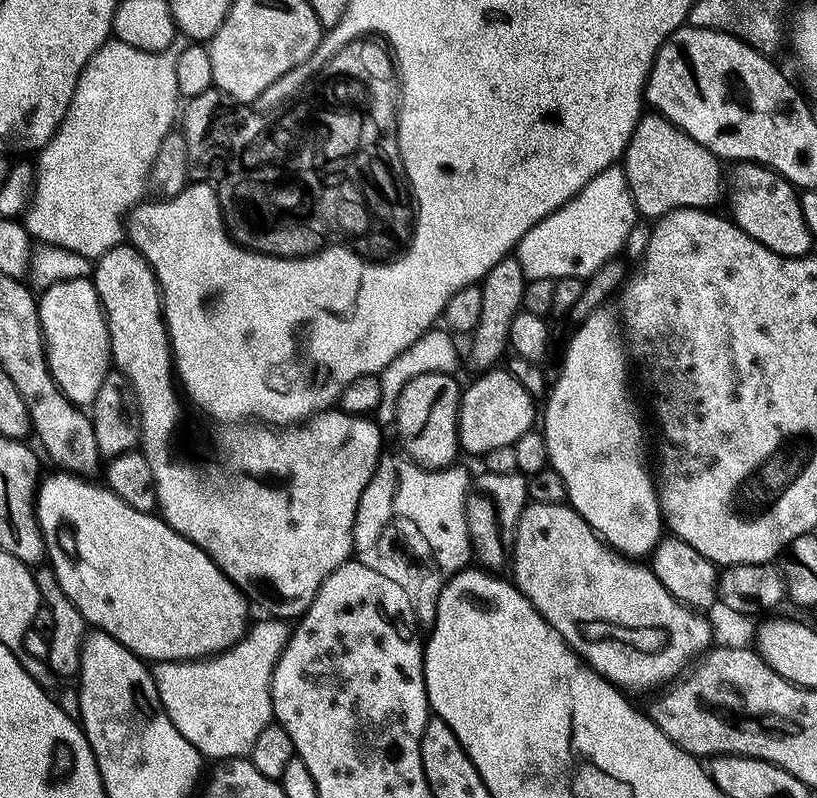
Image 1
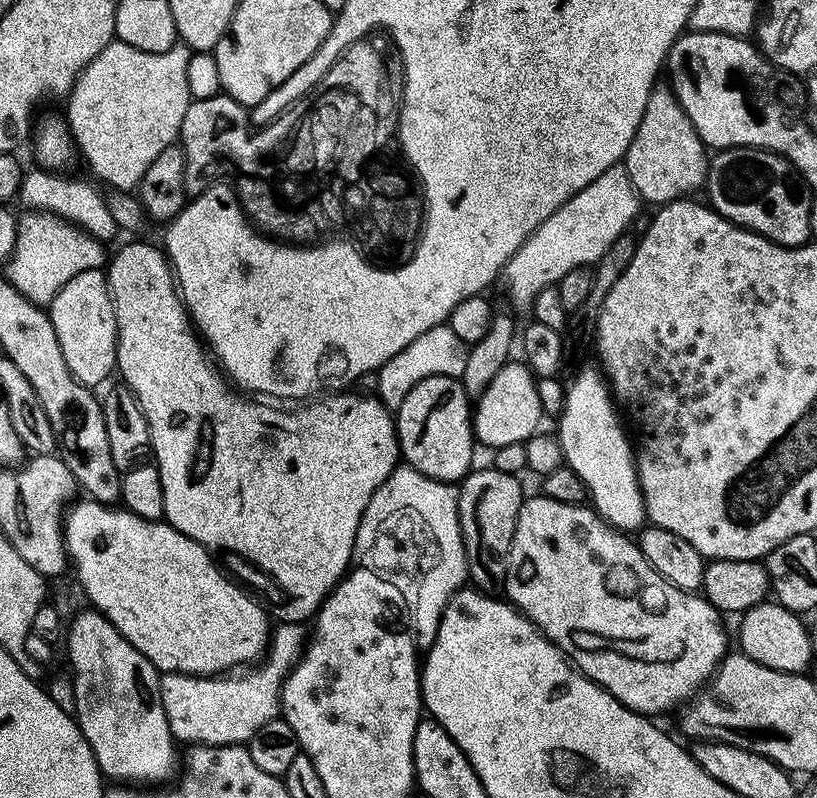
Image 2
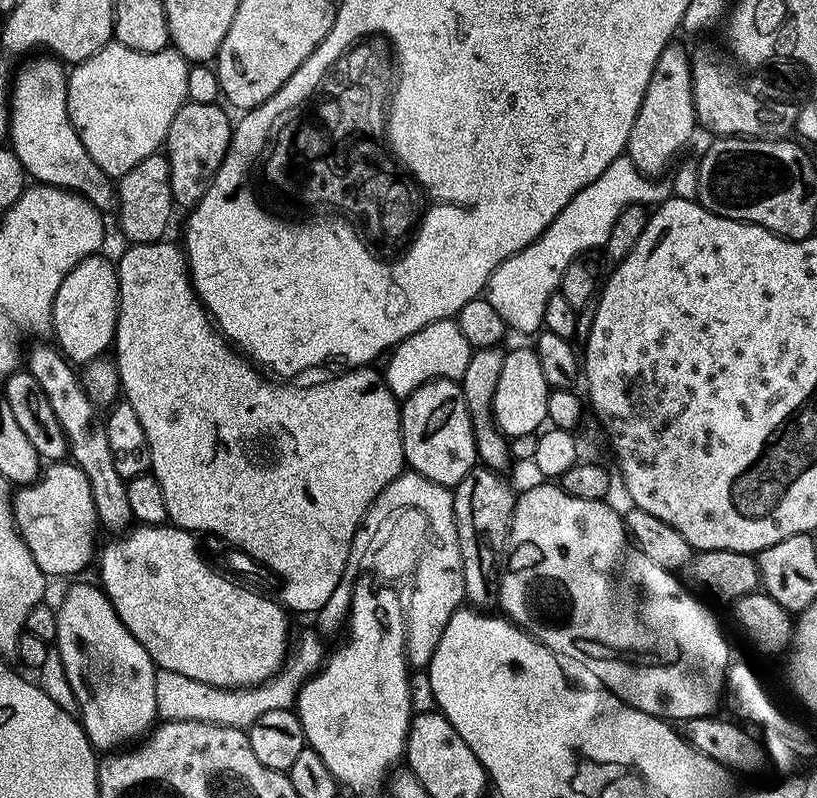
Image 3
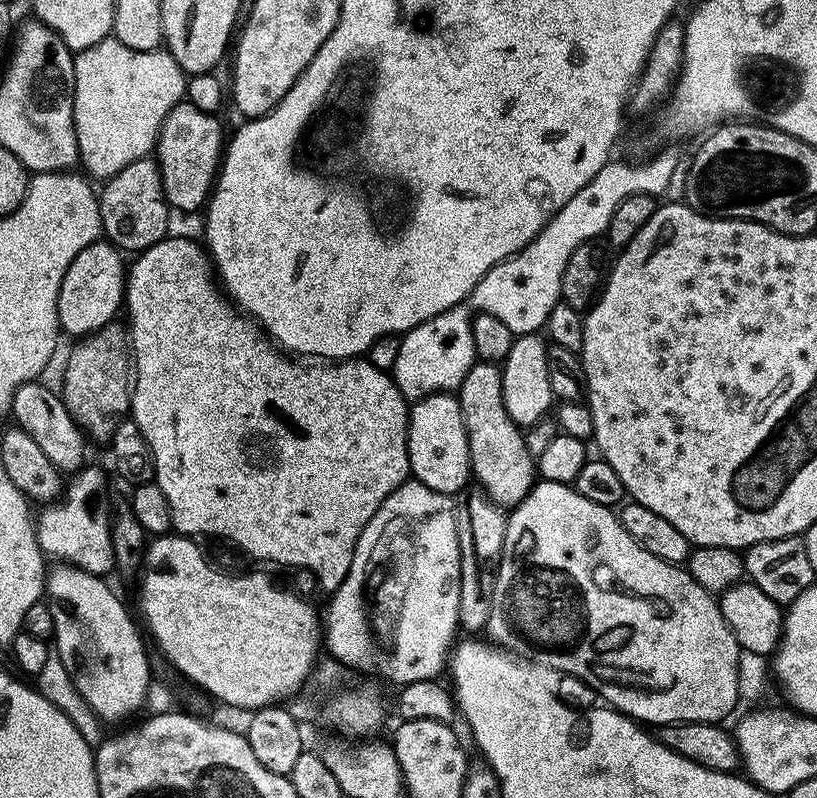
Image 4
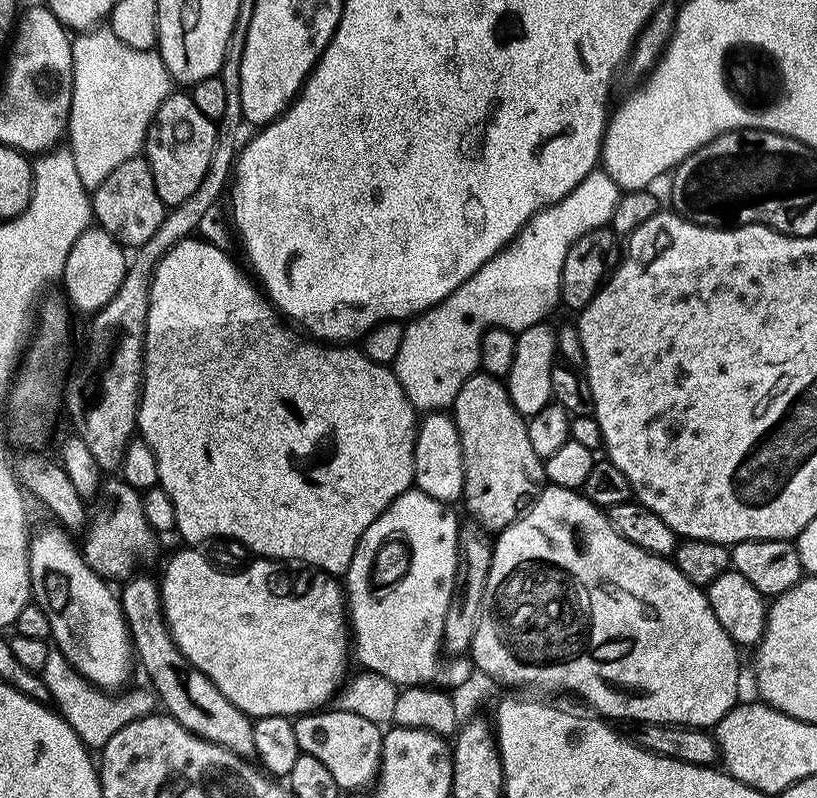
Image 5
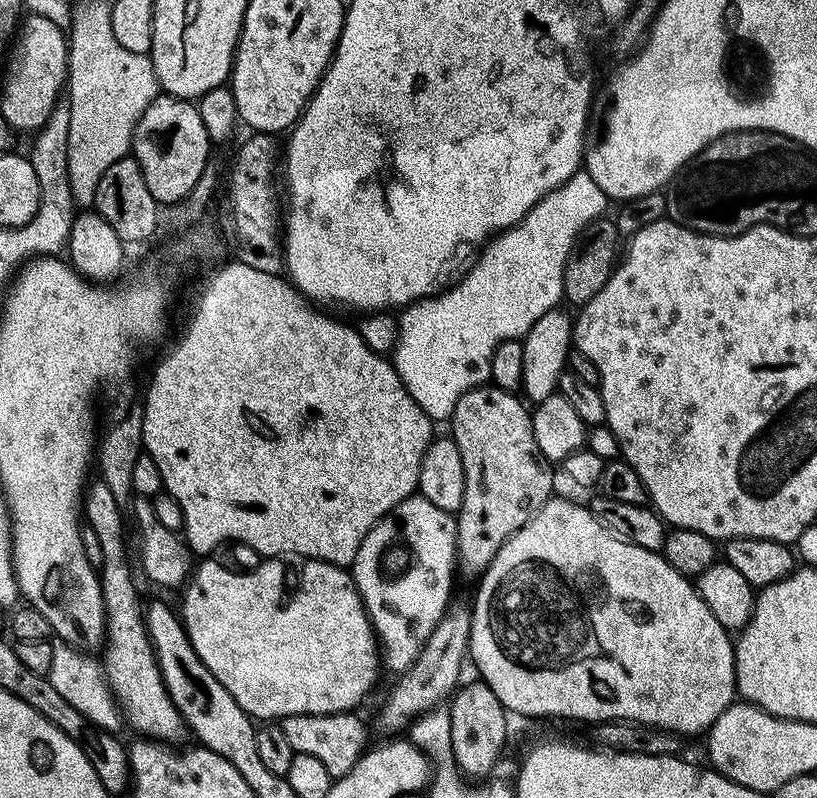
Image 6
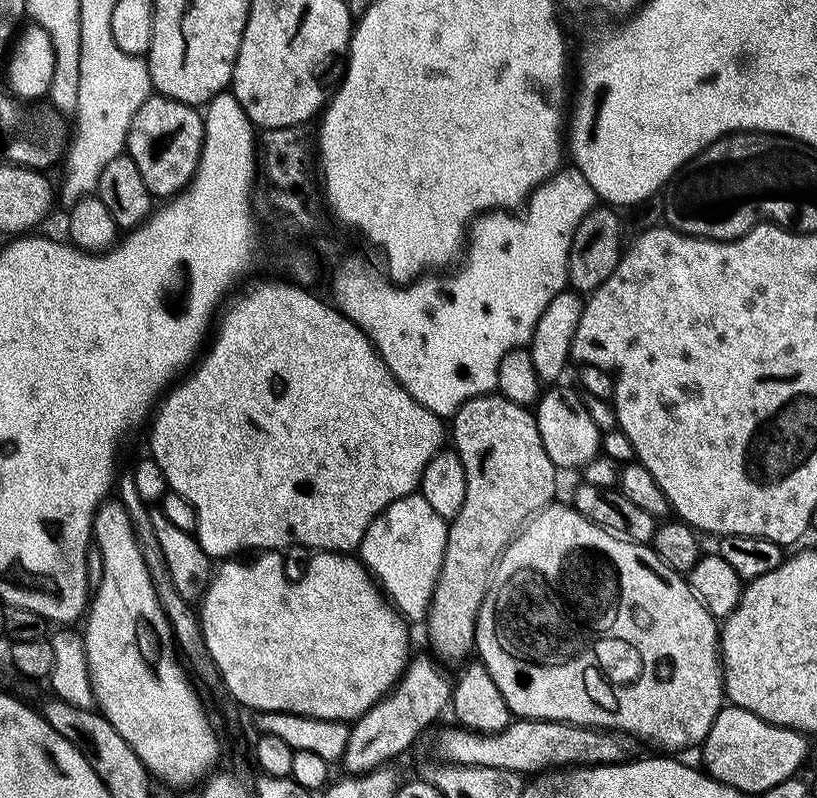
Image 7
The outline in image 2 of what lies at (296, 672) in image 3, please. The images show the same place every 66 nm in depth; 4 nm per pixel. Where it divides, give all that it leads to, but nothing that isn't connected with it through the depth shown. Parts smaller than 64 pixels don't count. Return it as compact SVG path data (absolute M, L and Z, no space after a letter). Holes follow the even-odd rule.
M300 622L275 625L266 655L253 672L236 670L231 674L190 676L186 672L161 675L160 693L168 725L177 741L198 744L247 745L262 725L277 719L280 712L280 688L292 665L300 661L306 647L306 628Z

